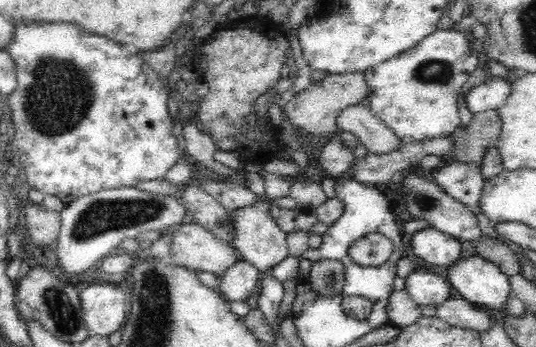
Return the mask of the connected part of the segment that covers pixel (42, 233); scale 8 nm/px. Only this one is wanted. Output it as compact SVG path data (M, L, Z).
M27 202L23 206L26 219L25 234L36 246L51 246L58 238L61 217L58 211L50 211L43 203Z

